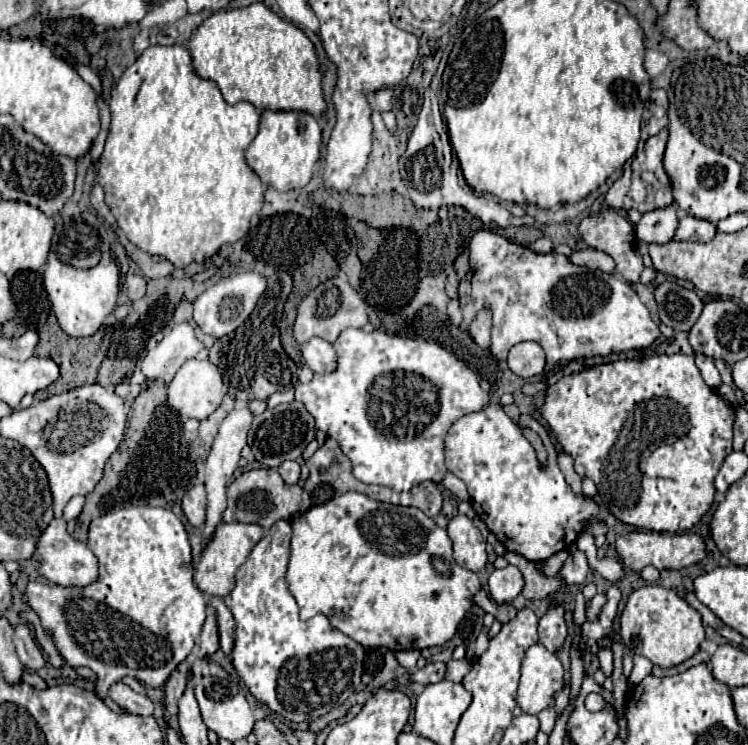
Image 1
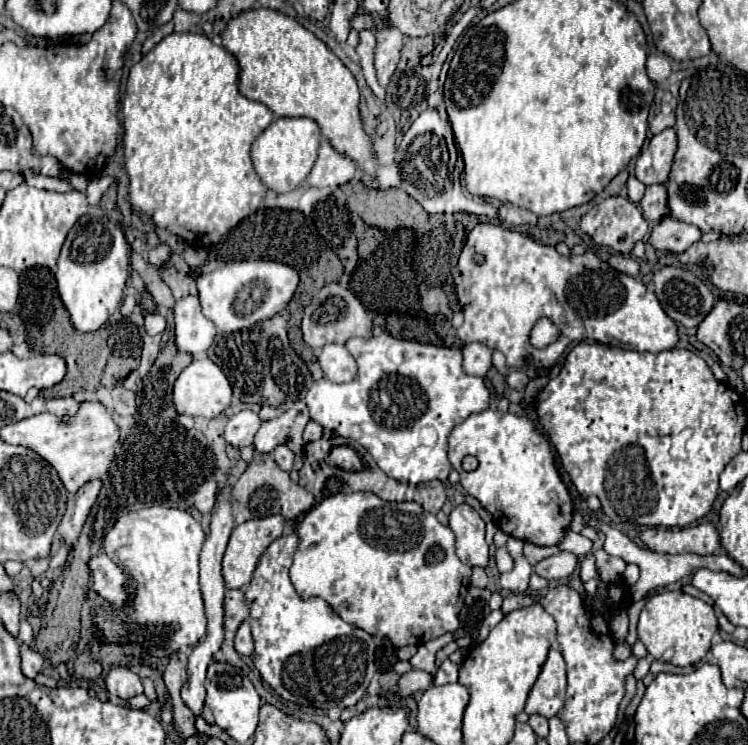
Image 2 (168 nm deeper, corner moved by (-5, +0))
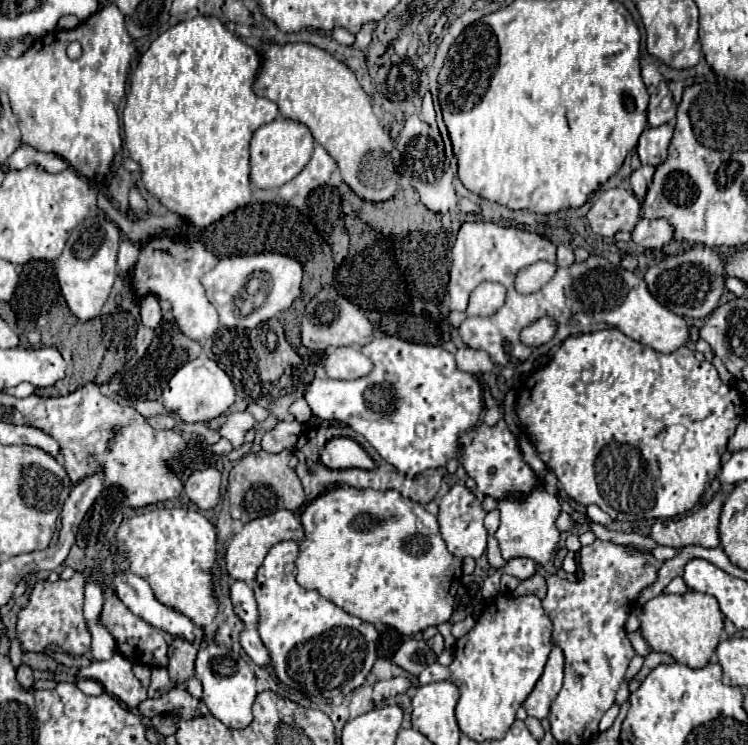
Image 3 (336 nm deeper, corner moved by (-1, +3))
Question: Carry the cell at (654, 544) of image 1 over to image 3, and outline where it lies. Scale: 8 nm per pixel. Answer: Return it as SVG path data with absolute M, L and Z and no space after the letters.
M718 493L708 505L694 513L676 519L658 519L652 525L650 537L664 547L682 549L686 545L718 547L718 517L722 509L722 493Z

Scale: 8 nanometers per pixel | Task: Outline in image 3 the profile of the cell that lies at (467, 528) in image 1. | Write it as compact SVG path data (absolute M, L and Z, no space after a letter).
M454 485L442 499L440 499L440 513L438 513L438 523L440 523L440 533L448 545L448 551L460 559L472 557L478 559L484 549L486 549L486 529L484 529L484 509L482 503L464 487L464 485Z

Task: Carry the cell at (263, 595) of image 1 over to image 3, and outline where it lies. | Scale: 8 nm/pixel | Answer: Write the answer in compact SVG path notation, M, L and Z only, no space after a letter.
M296 541L276 543L256 573L252 589L260 613L260 639L270 651L270 665L276 677L286 687L296 691L304 689L310 697L324 699L348 695L366 681L366 675L376 661L378 633L374 625L348 615L318 591L300 587L294 579L296 555Z

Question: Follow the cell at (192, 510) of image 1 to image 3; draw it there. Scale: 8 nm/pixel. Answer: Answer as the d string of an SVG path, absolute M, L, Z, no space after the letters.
M212 467L204 471L194 471L184 485L186 495L192 503L198 505L198 509L212 509L220 499L220 479L222 475Z

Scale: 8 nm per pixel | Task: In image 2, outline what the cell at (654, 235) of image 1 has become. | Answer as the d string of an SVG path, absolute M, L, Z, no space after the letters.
M662 184L646 186L646 194L640 200L640 208L648 220L658 222L666 216L666 188Z

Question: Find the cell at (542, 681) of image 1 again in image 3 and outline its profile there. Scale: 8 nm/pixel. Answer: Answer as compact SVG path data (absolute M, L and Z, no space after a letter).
M552 647L548 663L544 667L542 677L538 679L536 687L524 701L524 709L528 715L536 719L548 717L550 703L556 699L560 687L562 687L562 673L564 673L564 655L560 647Z

